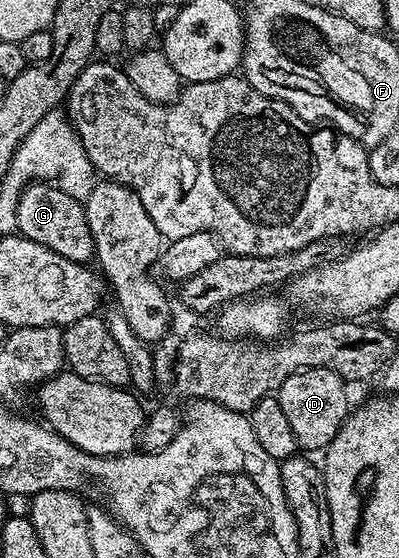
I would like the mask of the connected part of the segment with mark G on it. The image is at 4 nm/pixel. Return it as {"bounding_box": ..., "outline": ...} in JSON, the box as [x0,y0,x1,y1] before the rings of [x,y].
{"bounding_box":[16,180,96,264],"outline":[[[33,180],[20,192],[16,209],[16,230],[23,237],[34,240],[34,244],[42,244],[42,248],[50,248],[50,252],[66,256],[66,260],[88,264],[93,261],[96,245],[84,208],[85,203],[80,198],[62,192],[53,183]]]}

